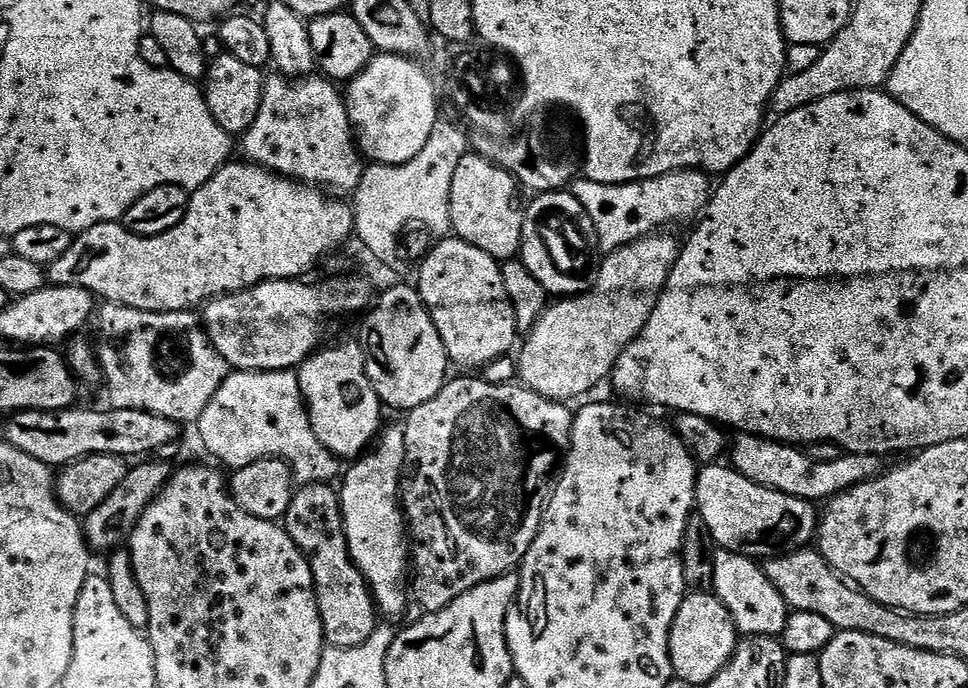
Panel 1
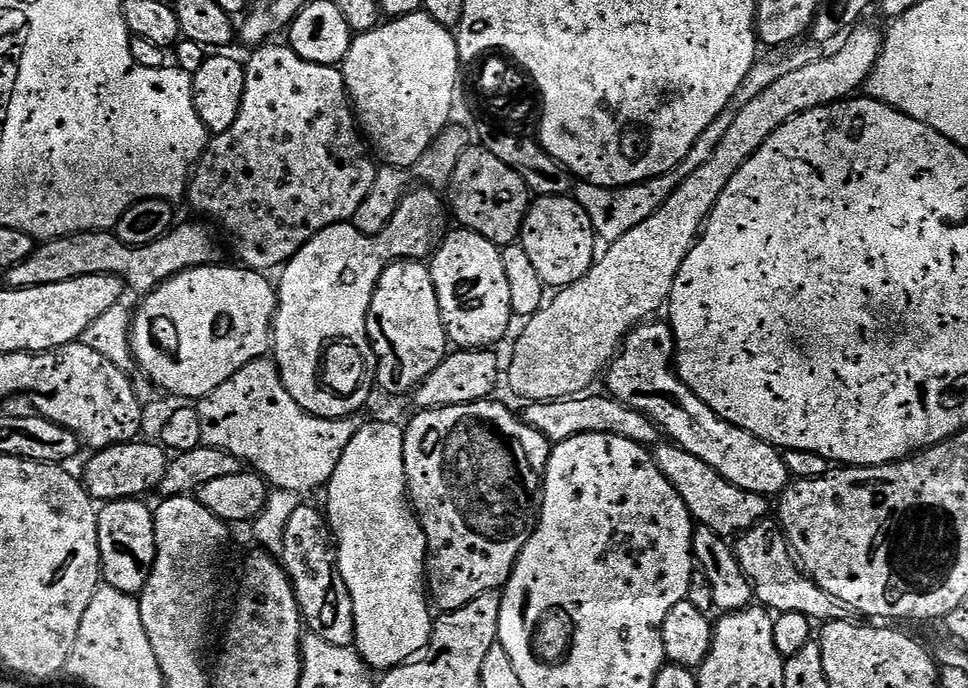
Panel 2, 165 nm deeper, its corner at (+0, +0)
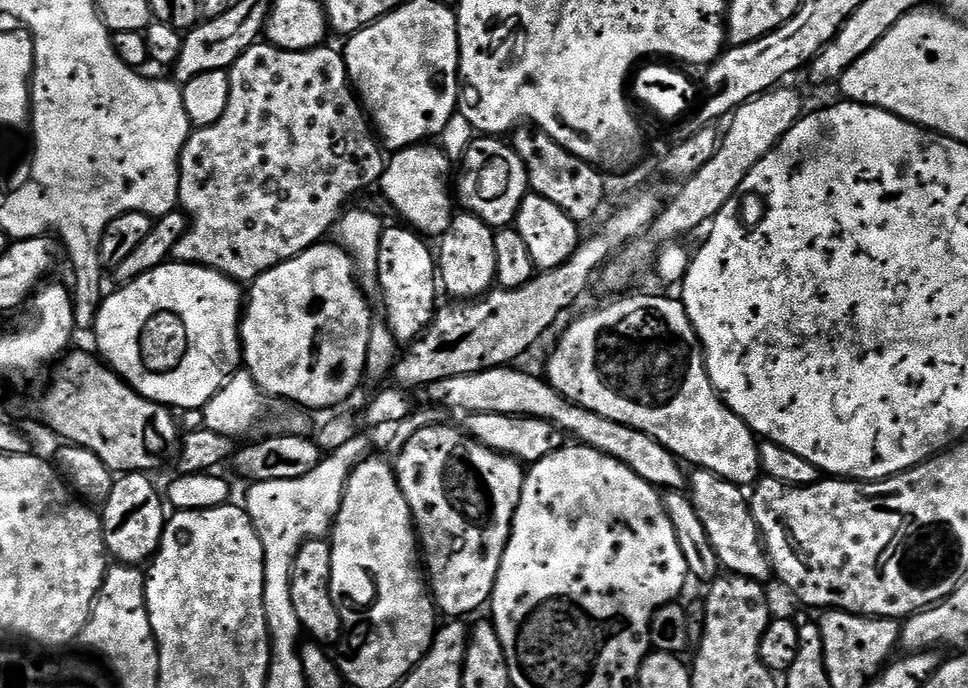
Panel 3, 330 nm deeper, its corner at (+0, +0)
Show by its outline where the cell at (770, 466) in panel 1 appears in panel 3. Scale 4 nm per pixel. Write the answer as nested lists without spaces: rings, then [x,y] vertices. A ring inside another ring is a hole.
[[[624,294],[619,298],[609,299],[612,300],[609,304],[604,304],[601,308],[596,308],[593,312],[588,312],[585,316],[578,317],[561,334],[560,341],[557,342],[556,349],[553,350],[552,357],[548,360],[548,372],[546,371],[548,383],[552,384],[554,390],[558,390],[558,394],[562,394],[570,402],[574,402],[586,410],[594,410],[594,414],[602,414],[602,418],[610,418],[610,422],[622,422],[622,426],[630,426],[634,430],[642,430],[646,434],[650,434],[650,438],[654,438],[659,444],[666,446],[666,450],[673,452],[677,460],[685,465],[705,468],[714,474],[718,474],[718,478],[726,478],[730,482],[741,486],[755,485],[762,476],[758,437],[748,427],[746,422],[742,422],[742,418],[738,418],[738,414],[734,414],[724,405],[724,399],[716,393],[716,387],[710,382],[710,374],[704,361],[704,347],[701,346],[698,334],[686,314],[683,299],[676,298],[676,300],[671,300],[668,296],[628,295]]]

